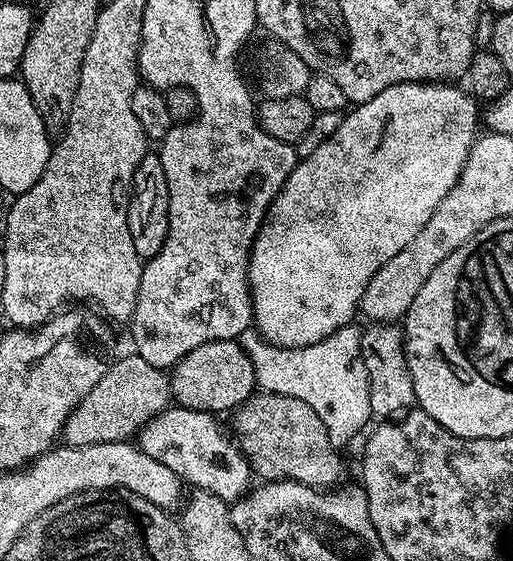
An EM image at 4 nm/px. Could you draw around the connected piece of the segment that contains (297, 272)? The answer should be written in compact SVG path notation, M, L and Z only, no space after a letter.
M407 82L398 84L394 88L386 88L374 100L361 102L355 108L349 109L343 115L338 124L338 132L330 136L310 156L299 159L295 168L288 173L288 179L278 192L278 196L268 209L268 216L260 227L258 236L252 245L252 259L248 262L248 287L252 289L252 317L254 326L260 331L265 341L286 349L298 349L300 346L323 343L336 330L349 325L357 317L360 309L360 301L366 292L366 284L393 256L398 256L422 228L426 228L426 220L434 216L434 208L446 200L446 192L454 188L458 176L468 159L468 153L472 150L472 144L478 137L476 130L476 118L478 122L478 110L476 114L477 99L467 89L459 90L456 84L425 84L422 82Z

